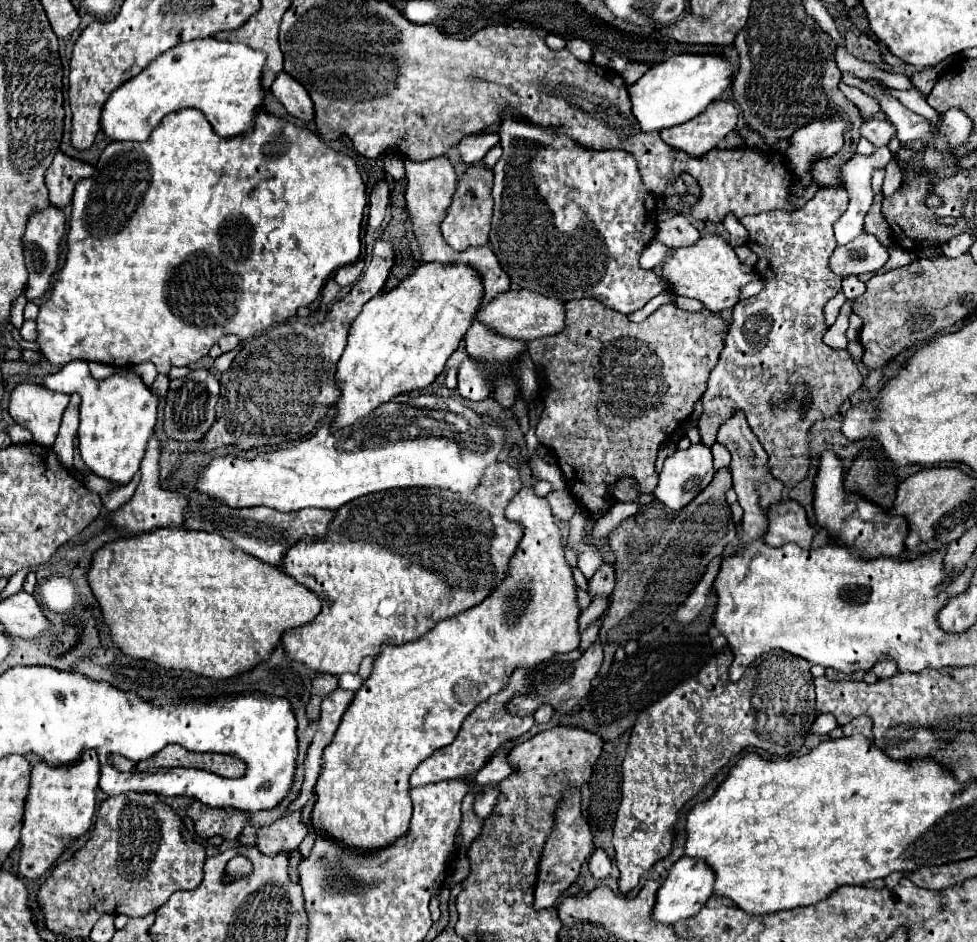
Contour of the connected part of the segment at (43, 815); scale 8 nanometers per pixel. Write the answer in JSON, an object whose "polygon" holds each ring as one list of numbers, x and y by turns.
{"polygon":[[87,750,77,762,51,768,47,762,37,762,31,772,31,790,25,806,23,832,21,832,21,860,19,872,37,880,65,850,65,842,83,836,95,812,95,790,99,782,99,760,95,750]]}

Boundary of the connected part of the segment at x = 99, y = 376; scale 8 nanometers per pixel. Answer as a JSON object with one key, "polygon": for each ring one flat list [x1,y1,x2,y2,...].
{"polygon":[[89,362,89,368,91,368,91,376,95,380,105,380,107,376,115,374,115,368,109,366,109,364,101,364,101,362]]}

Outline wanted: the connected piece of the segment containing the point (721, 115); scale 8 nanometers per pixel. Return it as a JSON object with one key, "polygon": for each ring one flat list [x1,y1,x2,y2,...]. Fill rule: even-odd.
{"polygon":[[715,100,705,112,687,124,677,124,675,128,665,128,661,138,675,150,683,150,695,158,713,150,729,132,737,128,737,108,733,102]]}

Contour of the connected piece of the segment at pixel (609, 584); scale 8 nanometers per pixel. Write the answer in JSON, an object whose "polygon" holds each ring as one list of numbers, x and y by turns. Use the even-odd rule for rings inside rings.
{"polygon":[[603,562,595,576,589,580,589,588,591,588,591,596,609,596,611,588,615,588,615,566,609,562]]}

